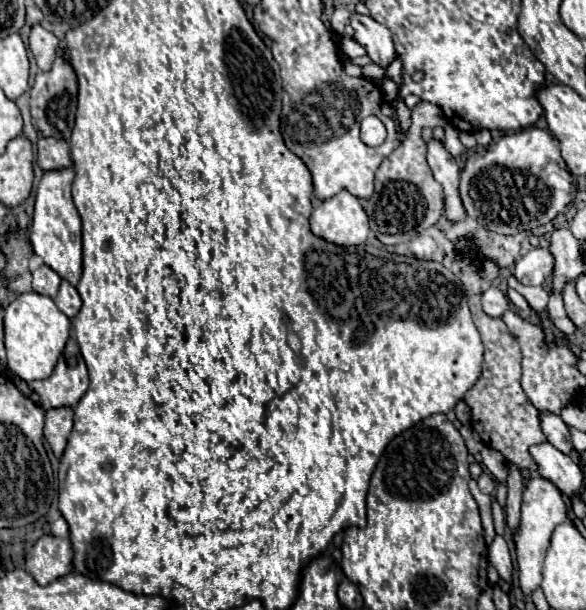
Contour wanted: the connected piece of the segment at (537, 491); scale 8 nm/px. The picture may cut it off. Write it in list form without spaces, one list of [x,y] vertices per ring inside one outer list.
[[[534,476],[526,482],[524,488],[524,496],[522,496],[522,518],[520,518],[520,530],[514,536],[516,542],[516,558],[518,558],[518,570],[520,570],[520,588],[524,594],[530,594],[534,588],[540,586],[542,582],[542,564],[544,564],[544,556],[546,550],[550,546],[550,536],[552,530],[562,524],[568,522],[568,514],[566,514],[566,502],[560,494],[560,490],[554,486],[554,482],[550,482],[548,478],[542,476]]]

